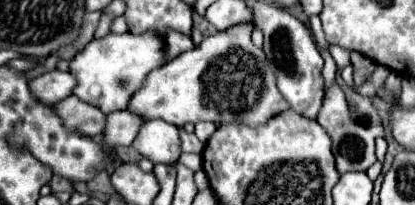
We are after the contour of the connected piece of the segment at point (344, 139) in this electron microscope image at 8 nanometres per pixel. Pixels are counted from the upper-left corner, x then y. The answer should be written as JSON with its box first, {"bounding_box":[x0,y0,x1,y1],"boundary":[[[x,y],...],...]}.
{"bounding_box":[317,83,384,173],"boundary":[[[332,83],[324,95],[322,111],[318,113],[317,122],[328,131],[332,137],[332,153],[336,157],[336,167],[340,173],[346,171],[366,171],[374,161],[374,137],[384,137],[384,127],[382,125],[360,125],[350,119],[348,105],[346,105],[346,95],[338,83]]]}

